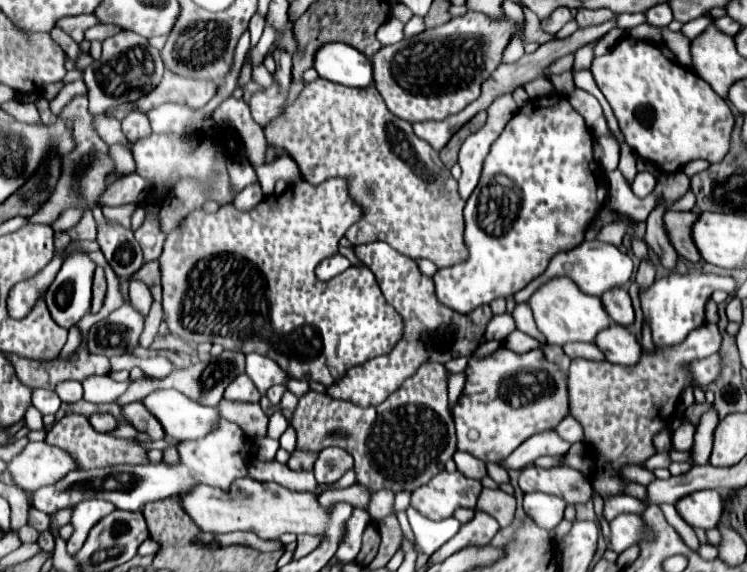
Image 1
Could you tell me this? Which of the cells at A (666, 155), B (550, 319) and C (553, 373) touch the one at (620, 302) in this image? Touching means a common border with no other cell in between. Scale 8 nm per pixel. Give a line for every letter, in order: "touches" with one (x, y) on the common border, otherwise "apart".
A: apart
B: touches (605, 310)
C: apart

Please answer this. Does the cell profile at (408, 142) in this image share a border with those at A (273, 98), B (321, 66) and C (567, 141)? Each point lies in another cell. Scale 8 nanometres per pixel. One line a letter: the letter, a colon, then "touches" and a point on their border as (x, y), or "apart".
A: touches (275, 118)
B: touches (344, 85)
C: touches (463, 240)

